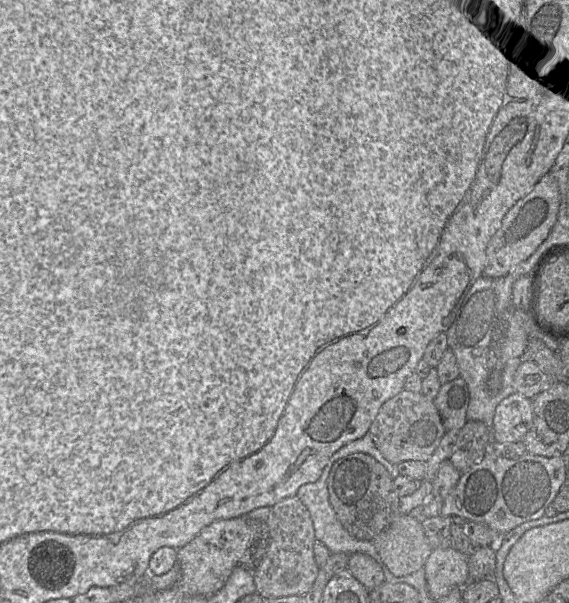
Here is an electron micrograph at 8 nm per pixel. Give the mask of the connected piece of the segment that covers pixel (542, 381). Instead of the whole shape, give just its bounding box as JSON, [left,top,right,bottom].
[514,359,553,399]

